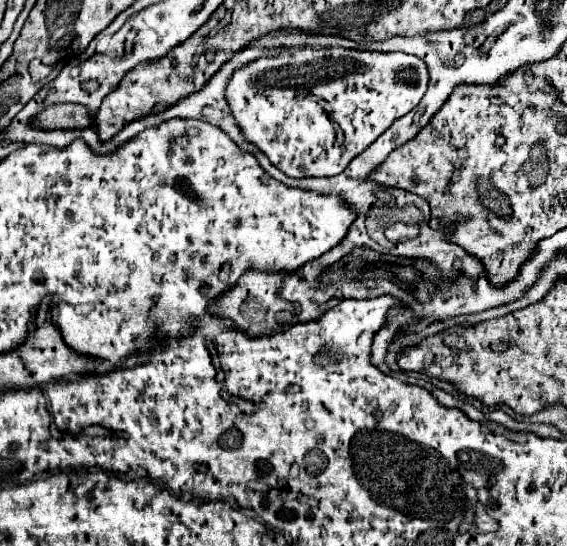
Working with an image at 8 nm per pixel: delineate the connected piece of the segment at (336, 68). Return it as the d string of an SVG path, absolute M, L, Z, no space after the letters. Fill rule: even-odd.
M300 48L300 50L280 50L274 56L264 56L258 58L256 62L240 68L234 72L230 84L228 84L228 102L230 102L230 112L232 116L238 120L238 126L242 128L244 136L256 144L272 162L276 168L280 168L284 174L292 176L292 178L304 178L304 176L336 176L340 174L358 154L362 154L384 130L390 128L390 124L398 118L402 118L404 114L408 114L412 108L416 108L426 92L428 86L428 70L426 64L418 58L418 56L410 56L410 54L402 54L402 52L360 52L360 50L344 50L344 48L324 48L324 50L314 50L314 48ZM332 120L340 126L342 136L344 136L344 146L340 148L336 142L336 134L332 128Z

